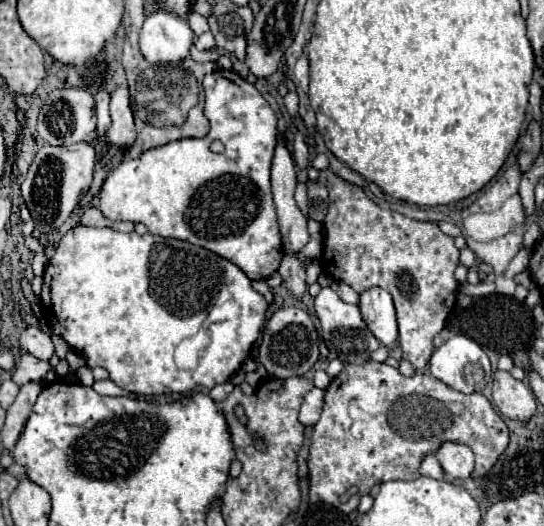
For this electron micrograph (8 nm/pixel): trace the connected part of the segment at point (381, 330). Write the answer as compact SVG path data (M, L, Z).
M373 287L361 293L359 297L361 297L359 309L371 333L379 339L381 345L393 345L399 337L399 331L391 295L381 287Z

